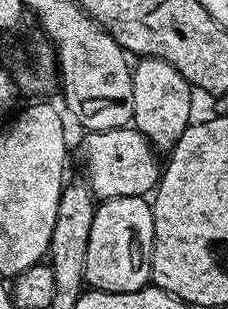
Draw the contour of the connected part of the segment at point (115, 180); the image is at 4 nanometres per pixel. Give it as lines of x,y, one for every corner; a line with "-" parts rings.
122,126
116,130
87,132
82,136
84,138
79,146
79,154
83,157
83,170
87,173
85,181
96,199
121,196
142,198
150,195
158,186
161,177
161,158
140,130

